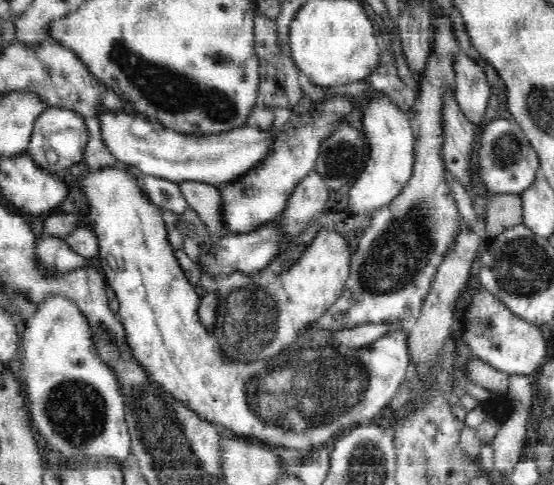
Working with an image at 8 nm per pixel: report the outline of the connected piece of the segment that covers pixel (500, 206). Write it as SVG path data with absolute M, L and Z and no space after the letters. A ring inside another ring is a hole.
M520 194L492 196L485 205L485 228L490 240L504 232L506 228L523 223Z

